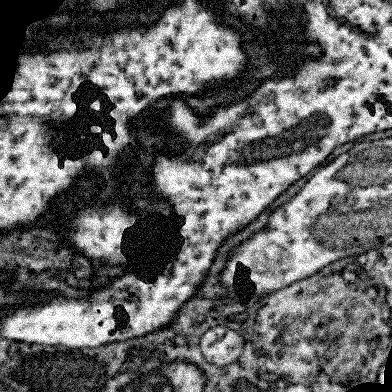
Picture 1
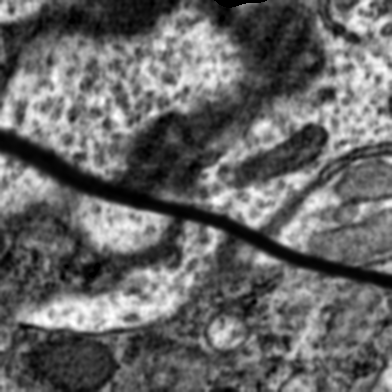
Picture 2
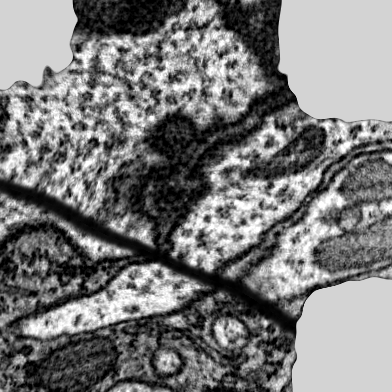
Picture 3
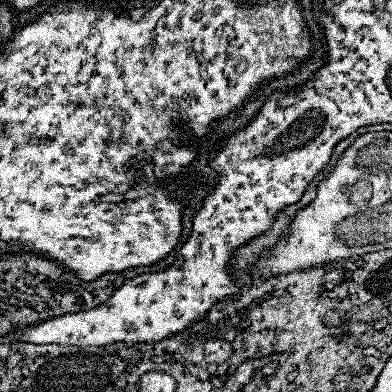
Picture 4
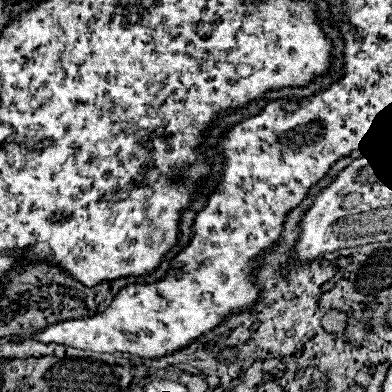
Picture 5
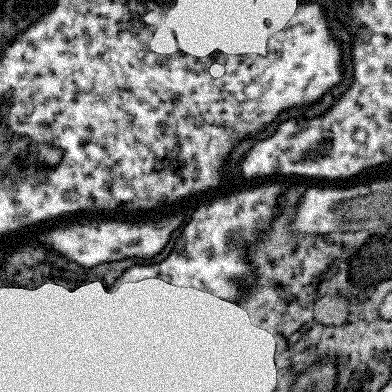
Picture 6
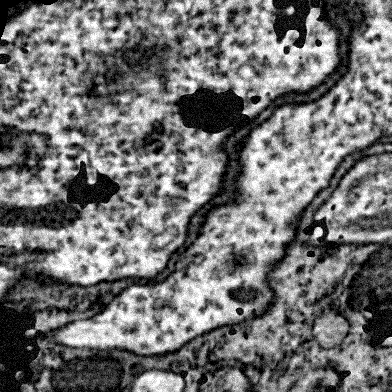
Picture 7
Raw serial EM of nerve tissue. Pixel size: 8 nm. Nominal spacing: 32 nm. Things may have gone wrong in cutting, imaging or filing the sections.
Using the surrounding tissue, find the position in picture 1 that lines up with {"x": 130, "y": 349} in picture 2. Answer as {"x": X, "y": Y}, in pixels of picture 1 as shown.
{"x": 125, "y": 361}

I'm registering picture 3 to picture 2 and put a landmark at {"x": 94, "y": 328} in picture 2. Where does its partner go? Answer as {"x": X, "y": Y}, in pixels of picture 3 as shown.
{"x": 92, "y": 324}

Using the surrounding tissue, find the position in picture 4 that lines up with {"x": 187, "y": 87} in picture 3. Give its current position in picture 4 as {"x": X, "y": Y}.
{"x": 184, "y": 71}

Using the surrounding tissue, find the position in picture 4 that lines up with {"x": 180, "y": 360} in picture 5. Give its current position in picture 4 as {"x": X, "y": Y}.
{"x": 173, "y": 350}

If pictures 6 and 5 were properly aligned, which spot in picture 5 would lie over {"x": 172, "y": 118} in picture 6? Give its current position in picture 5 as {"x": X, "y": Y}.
{"x": 159, "y": 100}

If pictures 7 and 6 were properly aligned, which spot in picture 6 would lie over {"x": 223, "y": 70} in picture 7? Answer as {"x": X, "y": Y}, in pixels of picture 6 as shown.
{"x": 231, "y": 89}

